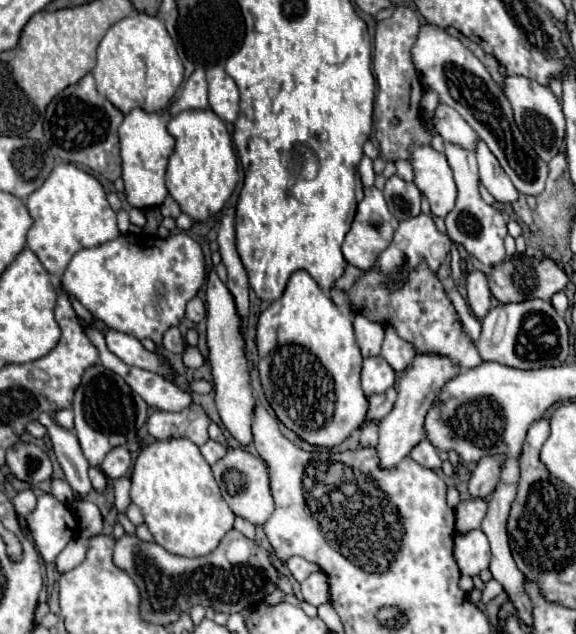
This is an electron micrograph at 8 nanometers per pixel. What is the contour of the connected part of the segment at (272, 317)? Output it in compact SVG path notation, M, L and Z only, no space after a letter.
M297 270L291 274L287 288L279 300L261 312L257 322L257 350L261 384L277 418L297 436L313 446L337 446L351 436L365 420L367 398L361 390L361 352L353 334L353 316L343 314L331 298L319 288L309 272Z

